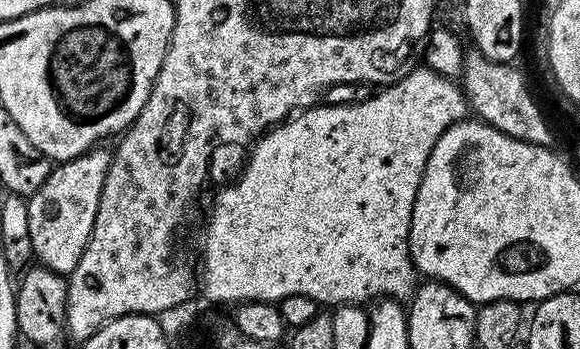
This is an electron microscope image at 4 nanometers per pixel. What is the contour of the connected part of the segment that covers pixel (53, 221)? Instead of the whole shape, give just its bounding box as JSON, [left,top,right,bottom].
[27,148,113,276]

